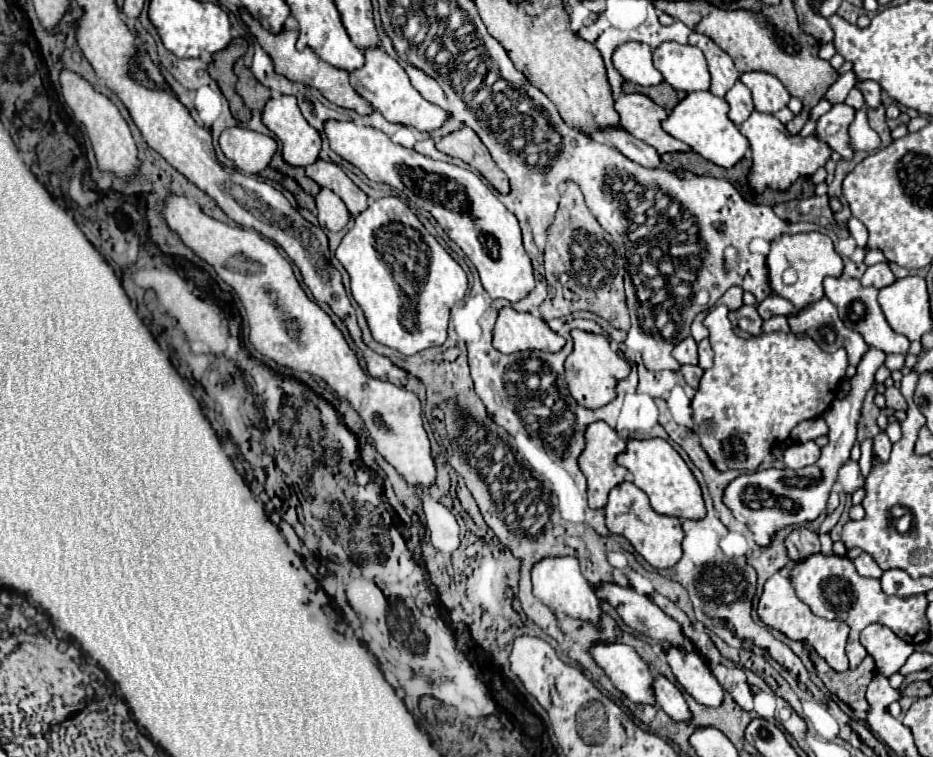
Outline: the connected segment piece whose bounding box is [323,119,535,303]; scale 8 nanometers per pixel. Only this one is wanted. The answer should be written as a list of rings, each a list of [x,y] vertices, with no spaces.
[[[333,119],[325,121],[323,127],[329,139],[329,147],[337,155],[355,165],[367,179],[395,187],[409,201],[423,207],[437,219],[445,233],[477,267],[481,283],[493,299],[503,297],[515,303],[535,287],[531,259],[523,249],[521,229],[515,215],[505,209],[505,205],[475,173],[395,145],[383,131],[373,127]]]

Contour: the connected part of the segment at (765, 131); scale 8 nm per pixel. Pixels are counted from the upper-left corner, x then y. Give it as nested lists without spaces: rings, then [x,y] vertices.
[[[753,111],[749,119],[739,125],[739,131],[743,137],[747,137],[751,145],[753,165],[749,169],[747,181],[755,193],[763,193],[769,187],[777,191],[785,191],[791,187],[795,179],[811,177],[819,167],[825,167],[825,161],[831,155],[831,147],[827,143],[819,141],[817,137],[789,135],[785,125],[767,113]]]

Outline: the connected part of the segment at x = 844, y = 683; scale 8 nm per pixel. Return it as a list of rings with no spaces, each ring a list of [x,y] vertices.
[[[811,651],[811,661],[815,663],[819,679],[825,683],[825,687],[837,695],[841,701],[845,701],[857,717],[865,717],[867,701],[865,701],[865,689],[871,677],[875,675],[875,663],[871,657],[867,657],[855,671],[843,671],[835,673],[823,659],[817,657],[817,653]]]

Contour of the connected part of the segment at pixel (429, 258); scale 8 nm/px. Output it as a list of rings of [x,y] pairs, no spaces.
[[[381,197],[371,201],[369,207],[355,217],[355,225],[341,239],[335,257],[349,273],[351,295],[361,307],[375,341],[403,355],[413,355],[445,343],[449,307],[465,297],[467,275],[399,197]]]

